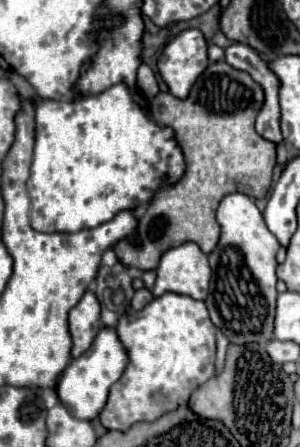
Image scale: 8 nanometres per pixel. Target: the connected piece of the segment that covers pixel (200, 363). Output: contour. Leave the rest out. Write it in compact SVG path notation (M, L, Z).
M163 294L149 302L143 310L123 314L115 330L129 354L129 364L121 380L111 386L107 406L99 416L107 430L129 430L135 422L151 422L171 410L177 410L181 404L189 402L193 388L215 374L215 326L209 320L205 302L201 300L193 300L183 294Z

